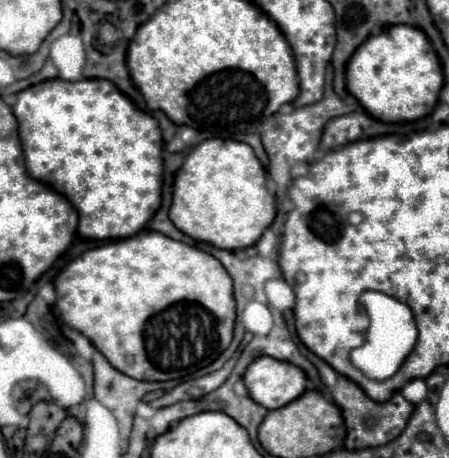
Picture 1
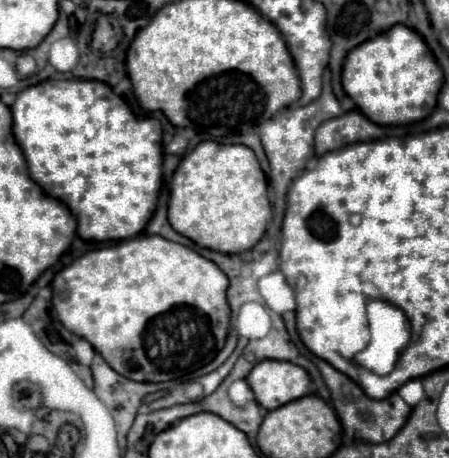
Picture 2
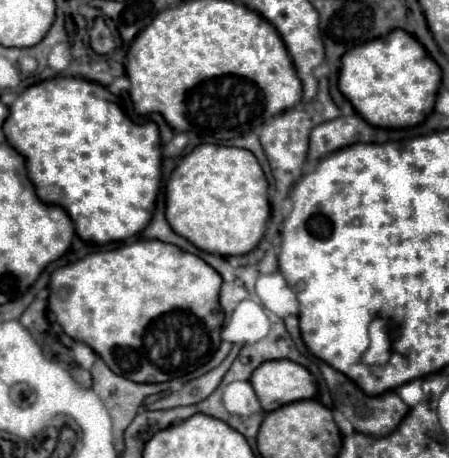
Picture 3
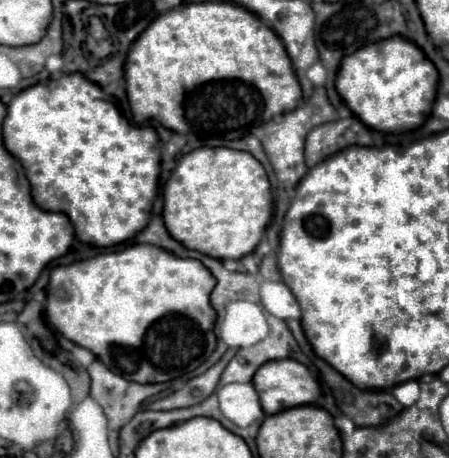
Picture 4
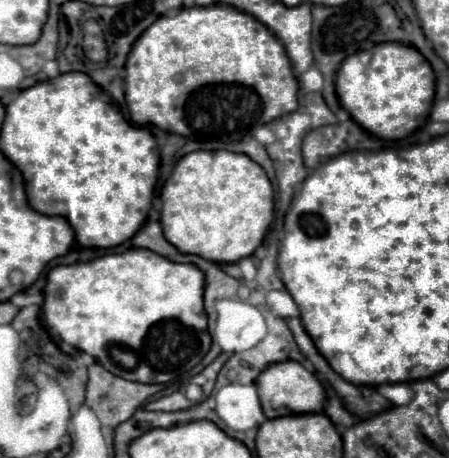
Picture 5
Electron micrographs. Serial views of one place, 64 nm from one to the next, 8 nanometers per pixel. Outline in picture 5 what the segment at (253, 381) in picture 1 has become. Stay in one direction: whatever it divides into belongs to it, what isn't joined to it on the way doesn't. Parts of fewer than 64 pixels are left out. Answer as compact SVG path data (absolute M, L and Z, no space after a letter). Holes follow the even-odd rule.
M288 360L288 362L278 362L268 366L258 378L258 396L262 402L262 410L266 418L280 418L280 416L294 416L294 414L312 414L312 412L322 412L326 392L318 378L306 370L300 362Z

